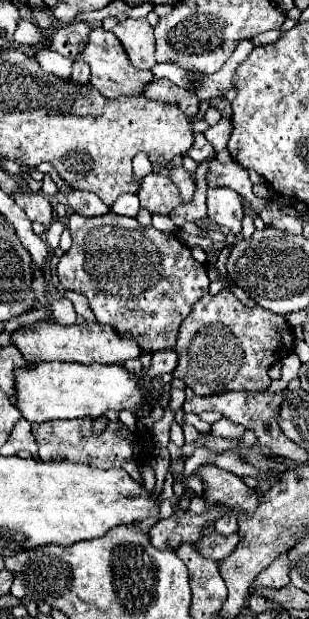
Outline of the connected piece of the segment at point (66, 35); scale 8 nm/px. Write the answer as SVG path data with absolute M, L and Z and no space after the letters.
M75 21L69 27L61 27L59 31L55 31L51 35L49 41L49 49L59 51L61 55L69 57L71 61L77 59L77 55L85 49L85 45L89 43L89 23L83 21Z

